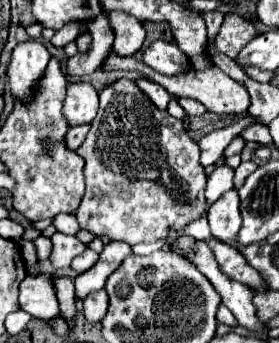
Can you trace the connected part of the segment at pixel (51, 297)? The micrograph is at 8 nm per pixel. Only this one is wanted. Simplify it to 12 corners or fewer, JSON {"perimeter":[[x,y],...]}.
{"perimeter":[[54,274],[26,276],[20,308],[34,318],[58,314]]}

